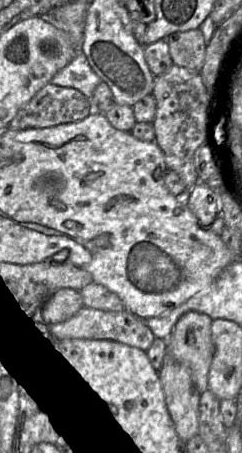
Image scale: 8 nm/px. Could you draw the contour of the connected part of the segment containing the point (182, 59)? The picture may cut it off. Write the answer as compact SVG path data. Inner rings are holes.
M199 28L175 32L166 40L174 65L200 73L204 63L206 44Z

